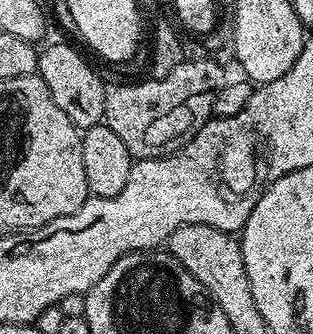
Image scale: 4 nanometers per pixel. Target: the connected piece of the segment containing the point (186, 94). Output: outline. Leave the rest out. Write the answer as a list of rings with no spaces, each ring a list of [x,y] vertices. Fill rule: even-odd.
[[[186,58],[171,74],[158,80],[142,80],[145,80],[142,84],[121,82],[118,88],[110,87],[105,94],[103,122],[119,134],[134,161],[159,160],[187,146],[213,116],[215,94],[227,83],[227,75],[213,60]]]

